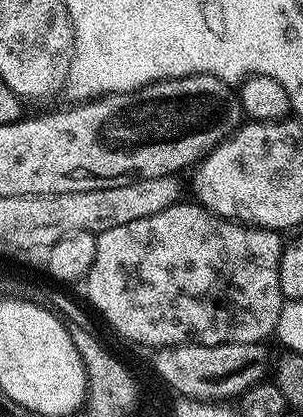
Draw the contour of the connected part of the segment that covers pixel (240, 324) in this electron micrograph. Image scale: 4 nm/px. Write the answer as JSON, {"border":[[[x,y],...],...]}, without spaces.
{"border":[[[178,203],[167,207],[158,214],[123,223],[123,227],[111,227],[111,231],[97,234],[95,263],[83,282],[83,288],[89,292],[89,301],[101,312],[101,317],[121,337],[134,341],[137,345],[150,345],[153,351],[167,349],[170,345],[255,345],[264,342],[264,337],[273,337],[277,320],[281,314],[283,298],[279,287],[279,259],[283,248],[283,237],[276,229],[263,229],[248,223],[242,223],[231,217],[221,217],[212,213],[200,203],[185,205]]]}

